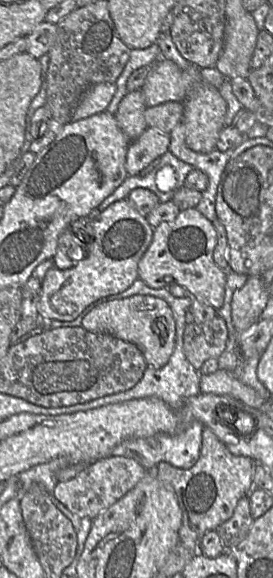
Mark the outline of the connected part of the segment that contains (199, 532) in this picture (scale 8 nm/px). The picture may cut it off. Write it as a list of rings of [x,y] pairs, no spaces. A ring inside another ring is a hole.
[[[208,427],[203,428],[198,461],[190,469],[180,469],[167,462],[159,463],[154,475],[175,492],[182,511],[179,541],[190,549],[199,548],[202,536],[230,519],[239,500],[254,488],[256,462],[245,456],[236,456]]]

